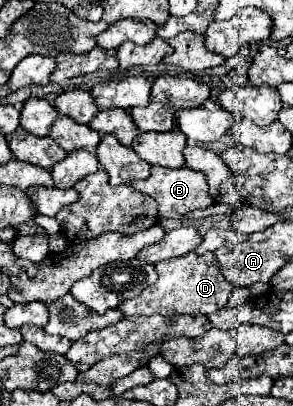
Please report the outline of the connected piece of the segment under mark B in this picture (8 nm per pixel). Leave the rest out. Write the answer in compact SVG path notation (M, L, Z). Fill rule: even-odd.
M151 166L151 176L145 180L135 180L131 184L135 190L141 190L157 200L159 204L159 216L161 218L183 218L187 212L197 208L207 208L213 204L207 188L207 180L201 172L195 172L191 168L163 168L163 166Z

